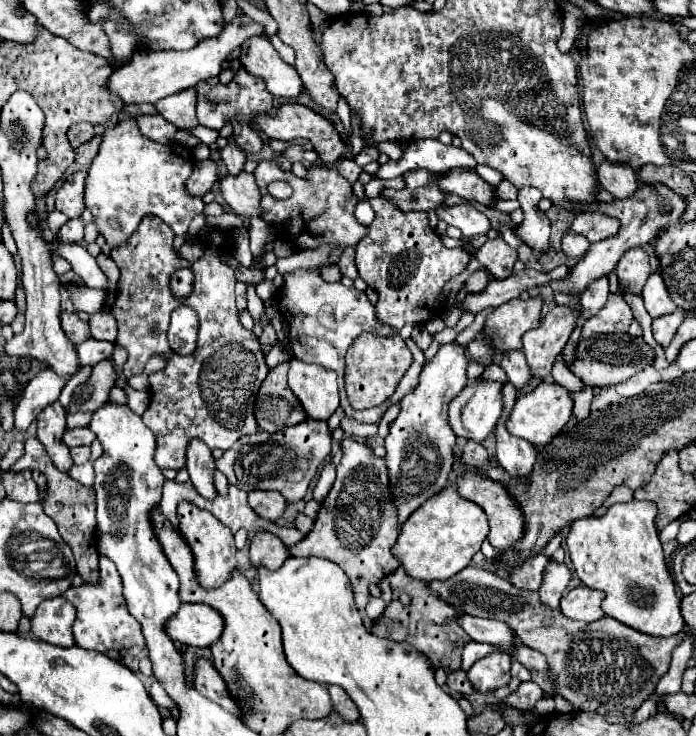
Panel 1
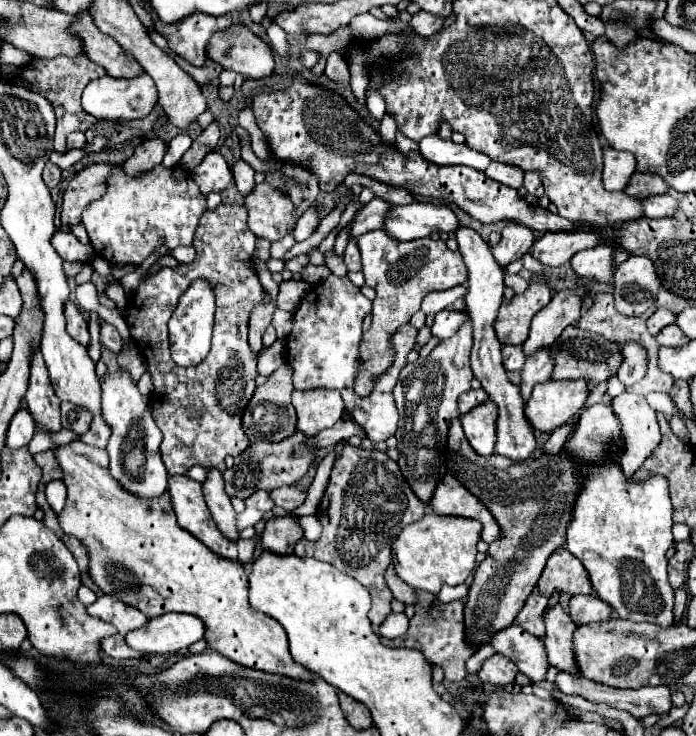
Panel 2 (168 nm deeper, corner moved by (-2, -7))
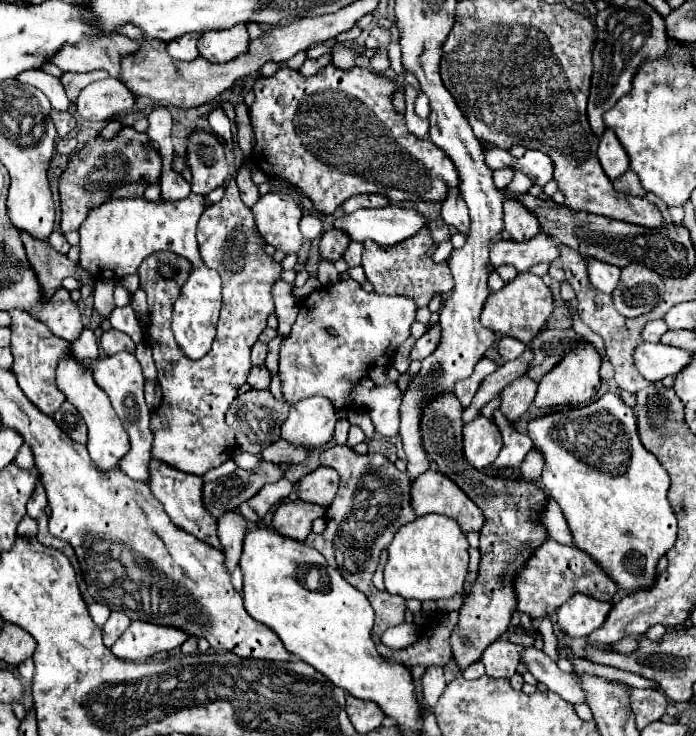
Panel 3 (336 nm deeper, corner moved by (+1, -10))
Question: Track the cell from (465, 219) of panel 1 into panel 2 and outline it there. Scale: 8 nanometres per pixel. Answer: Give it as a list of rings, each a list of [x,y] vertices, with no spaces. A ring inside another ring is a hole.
[[[411,202],[407,206],[395,206],[387,212],[383,230],[397,242],[425,238],[433,232],[455,232],[459,220],[447,204],[435,202]]]

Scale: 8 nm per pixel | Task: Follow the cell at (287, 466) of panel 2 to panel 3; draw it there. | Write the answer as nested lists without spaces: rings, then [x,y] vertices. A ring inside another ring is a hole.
[[[260,459],[260,463],[246,471],[236,469],[234,473],[216,479],[214,483],[204,485],[204,505],[214,515],[220,517],[226,511],[234,511],[240,503],[254,497],[266,483],[280,481],[284,469],[280,465]]]

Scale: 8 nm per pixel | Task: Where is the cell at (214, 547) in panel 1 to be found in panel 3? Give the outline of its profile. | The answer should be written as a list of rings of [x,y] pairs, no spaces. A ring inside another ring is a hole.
[[[152,461],[150,489],[152,489],[154,497],[164,505],[164,509],[166,509],[168,517],[172,519],[172,523],[176,527],[184,529],[186,533],[196,535],[204,543],[220,549],[220,541],[218,541],[218,535],[216,535],[216,519],[212,515],[208,515],[208,511],[204,507],[202,487],[204,487],[202,477],[196,477],[196,475],[180,475],[180,471],[172,471],[172,467],[164,467],[164,465]]]

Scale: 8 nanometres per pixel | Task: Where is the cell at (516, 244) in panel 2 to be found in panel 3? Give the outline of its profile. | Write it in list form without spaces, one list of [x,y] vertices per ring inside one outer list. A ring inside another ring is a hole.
[[[504,201],[504,231],[510,233],[512,241],[526,241],[540,233],[540,225],[530,211],[524,211],[520,203]]]

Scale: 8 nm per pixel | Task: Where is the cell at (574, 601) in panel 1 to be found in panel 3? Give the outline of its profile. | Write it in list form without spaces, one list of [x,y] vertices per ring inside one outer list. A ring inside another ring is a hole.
[[[576,593],[556,613],[558,625],[572,637],[588,637],[592,631],[602,627],[612,603],[598,601],[594,597]]]

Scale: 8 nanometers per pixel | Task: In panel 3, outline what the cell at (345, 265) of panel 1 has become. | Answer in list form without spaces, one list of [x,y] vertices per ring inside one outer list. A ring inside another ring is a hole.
[[[352,241],[350,247],[344,253],[344,259],[346,259],[348,267],[358,267],[360,265],[360,257],[362,257],[362,243]]]

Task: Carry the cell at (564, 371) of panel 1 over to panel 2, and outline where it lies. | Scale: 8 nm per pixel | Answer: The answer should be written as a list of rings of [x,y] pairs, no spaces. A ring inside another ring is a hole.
[[[607,404],[587,406],[573,426],[571,436],[565,442],[565,452],[571,460],[577,460],[581,470],[581,490],[573,504],[573,518],[567,526],[567,550],[577,556],[591,576],[595,594],[613,606],[619,618],[631,622],[649,622],[657,626],[673,624],[673,588],[667,580],[665,552],[673,544],[673,504],[669,498],[669,484],[665,476],[649,476],[645,480],[633,480],[623,474],[619,462],[621,424],[617,414]]]

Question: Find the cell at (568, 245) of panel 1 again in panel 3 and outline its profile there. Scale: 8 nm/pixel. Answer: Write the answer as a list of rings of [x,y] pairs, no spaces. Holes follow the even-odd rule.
[[[586,259],[586,271],[588,271],[590,283],[602,293],[612,293],[620,277],[618,267],[612,267],[610,263],[604,263],[598,259]]]

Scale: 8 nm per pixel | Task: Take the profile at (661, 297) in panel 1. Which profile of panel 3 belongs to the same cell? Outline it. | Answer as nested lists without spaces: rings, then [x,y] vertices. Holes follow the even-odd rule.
[[[658,319],[658,321],[648,321],[644,331],[642,331],[642,339],[648,341],[648,343],[658,343],[660,341],[660,335],[664,335],[668,331],[664,319]]]

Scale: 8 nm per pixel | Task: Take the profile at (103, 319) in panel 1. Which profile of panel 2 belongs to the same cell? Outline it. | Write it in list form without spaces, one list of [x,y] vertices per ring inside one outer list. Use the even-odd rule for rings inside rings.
[[[105,322],[101,324],[101,344],[105,348],[109,348],[111,352],[115,352],[115,354],[123,348],[123,340],[121,340],[121,336],[119,336],[119,332],[117,332],[115,326],[105,324]]]

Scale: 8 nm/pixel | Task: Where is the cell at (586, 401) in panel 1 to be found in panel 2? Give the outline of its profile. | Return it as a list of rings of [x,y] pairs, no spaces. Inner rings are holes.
[[[565,424],[565,426],[559,426],[557,430],[553,430],[551,436],[549,436],[549,440],[543,444],[541,452],[543,452],[545,456],[555,456],[555,454],[559,454],[561,448],[563,448],[563,444],[565,444],[565,440],[567,440],[569,434],[571,434],[571,430],[573,430],[573,424]]]

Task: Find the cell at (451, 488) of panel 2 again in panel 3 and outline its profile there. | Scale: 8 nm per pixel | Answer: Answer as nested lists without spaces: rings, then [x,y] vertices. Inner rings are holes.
[[[426,471],[412,481],[412,507],[416,515],[438,513],[460,523],[464,533],[482,531],[482,511],[440,471]]]

